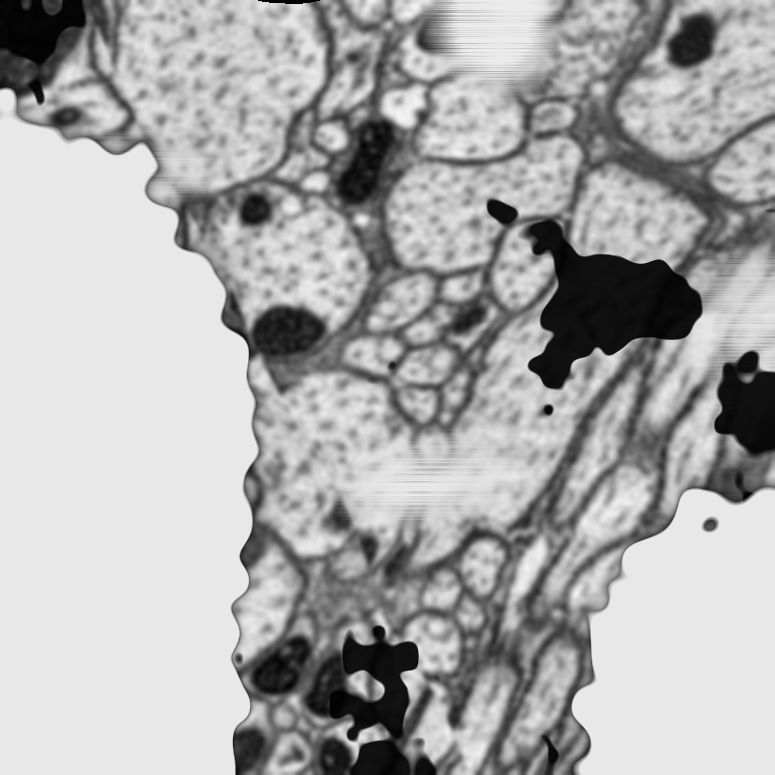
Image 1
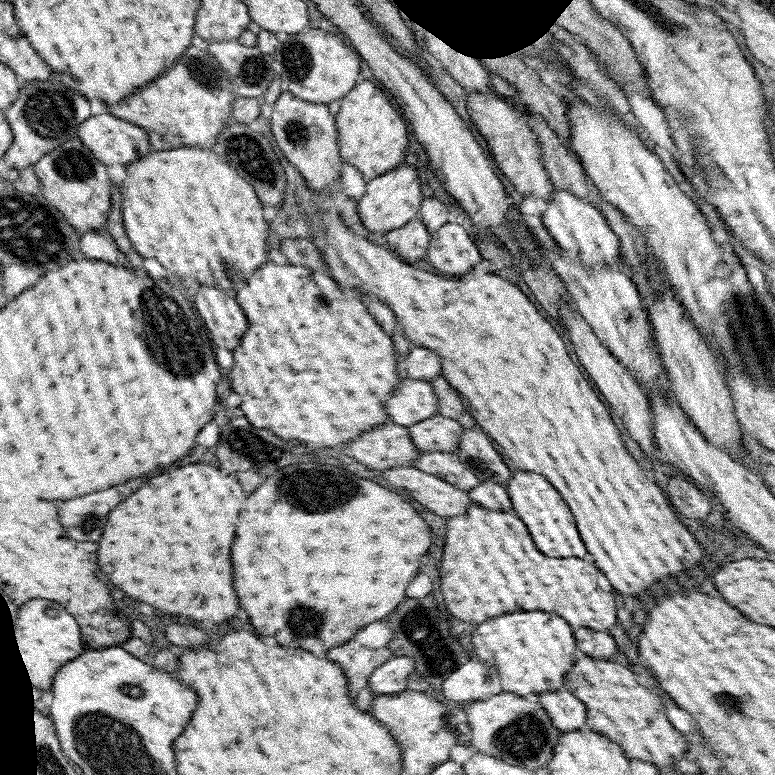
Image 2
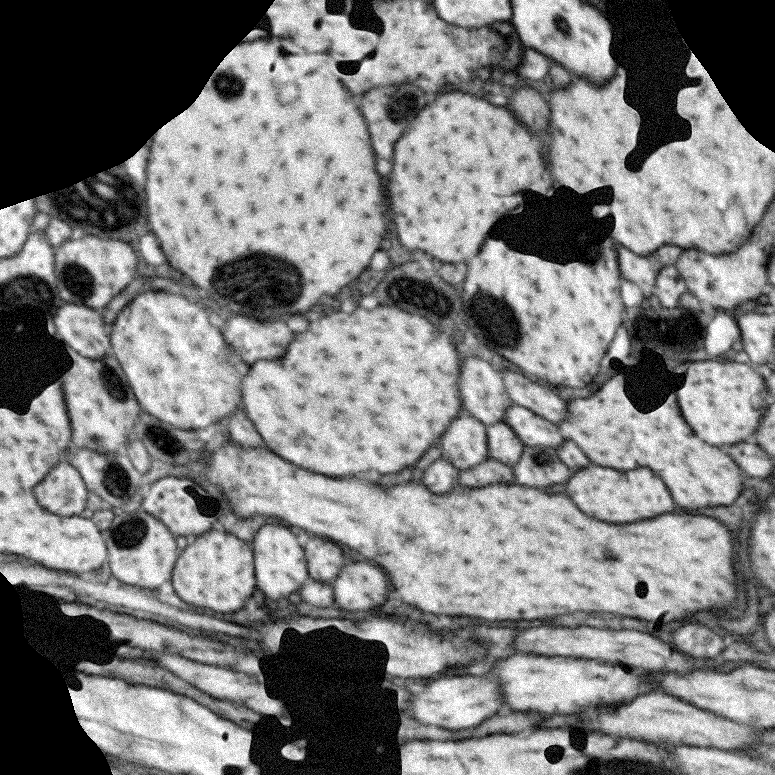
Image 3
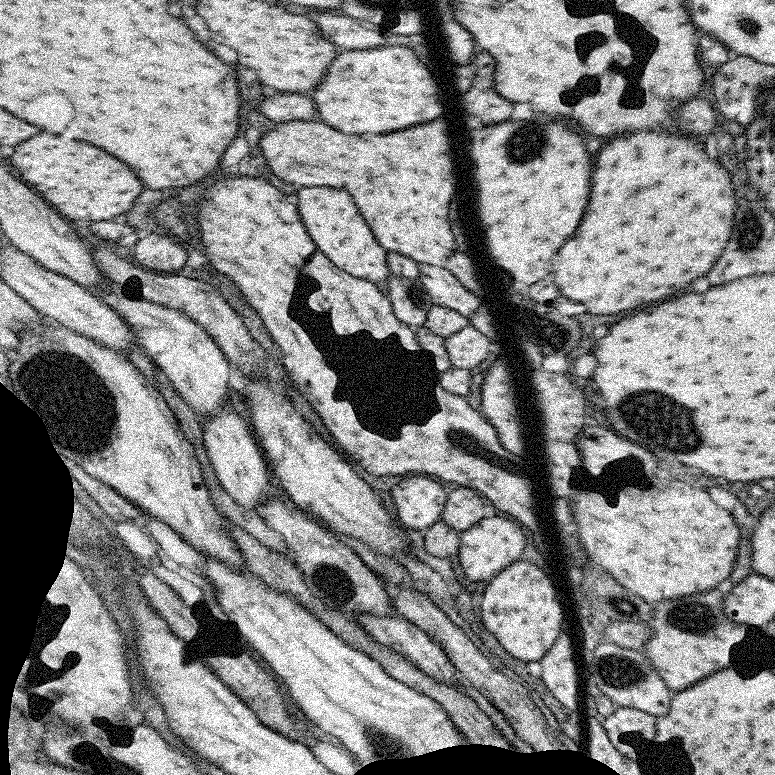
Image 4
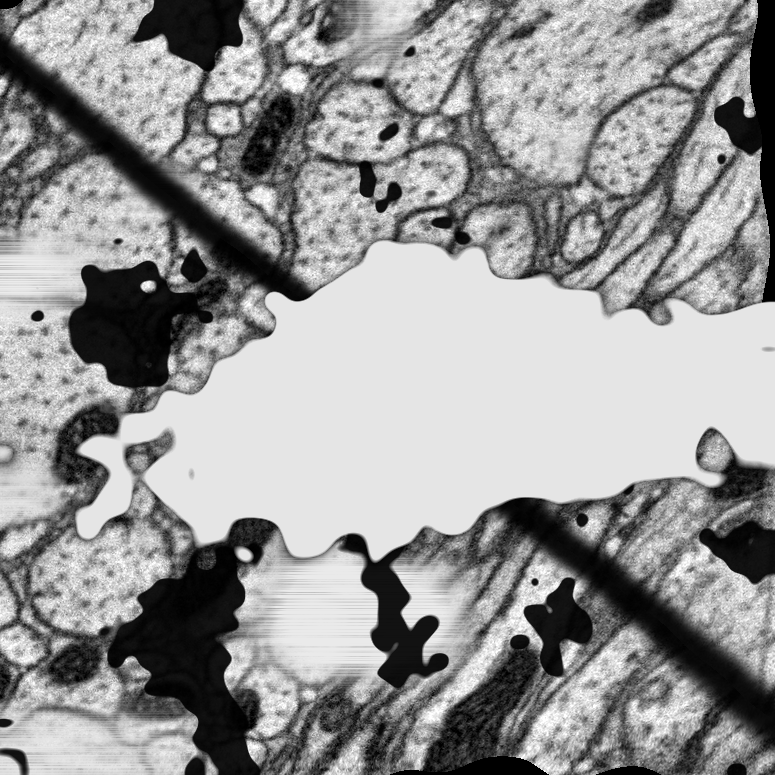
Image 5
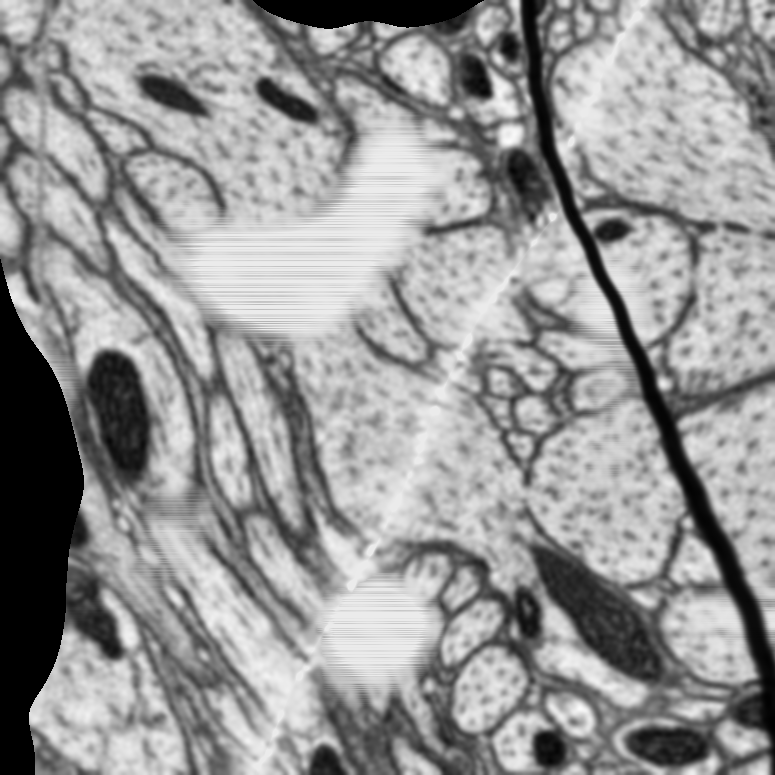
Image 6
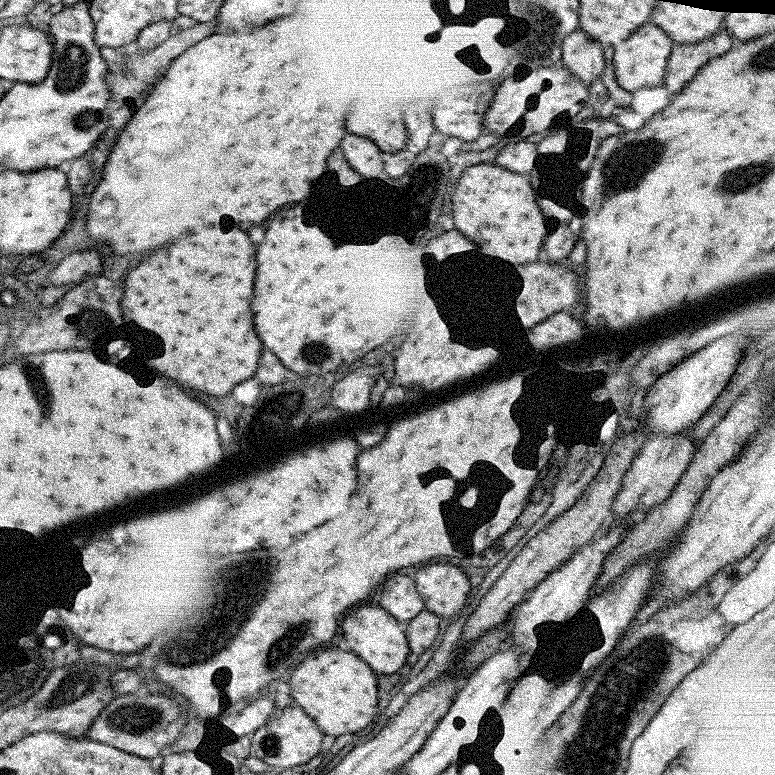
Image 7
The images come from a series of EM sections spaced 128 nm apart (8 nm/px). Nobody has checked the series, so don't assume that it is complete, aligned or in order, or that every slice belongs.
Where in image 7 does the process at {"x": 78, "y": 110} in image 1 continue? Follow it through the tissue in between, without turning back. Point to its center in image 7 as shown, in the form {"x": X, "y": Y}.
{"x": 34, "y": 127}

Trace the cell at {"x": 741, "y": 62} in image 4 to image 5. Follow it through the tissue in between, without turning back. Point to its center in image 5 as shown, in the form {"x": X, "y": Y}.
{"x": 14, "y": 131}

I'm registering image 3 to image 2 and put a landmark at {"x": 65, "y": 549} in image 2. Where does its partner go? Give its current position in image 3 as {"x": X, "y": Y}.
{"x": 416, "y": 77}

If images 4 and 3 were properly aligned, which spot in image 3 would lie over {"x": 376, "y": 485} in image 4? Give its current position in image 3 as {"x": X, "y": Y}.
{"x": 389, "y": 608}

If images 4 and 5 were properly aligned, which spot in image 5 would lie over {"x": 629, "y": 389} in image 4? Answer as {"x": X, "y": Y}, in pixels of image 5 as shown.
{"x": 115, "y": 397}

